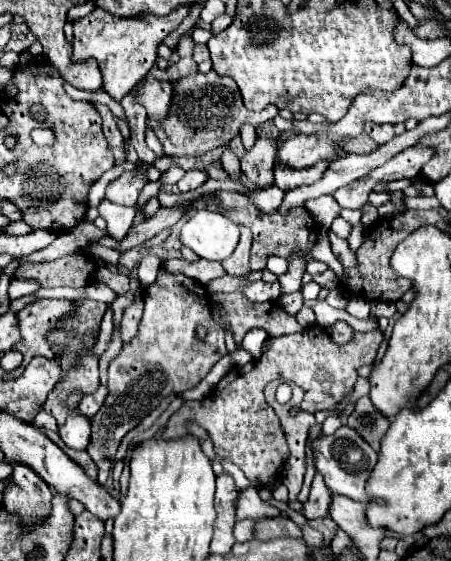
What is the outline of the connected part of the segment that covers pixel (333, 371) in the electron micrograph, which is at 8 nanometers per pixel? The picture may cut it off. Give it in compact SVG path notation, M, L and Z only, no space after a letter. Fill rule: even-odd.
M312 326L304 334L270 338L268 350L262 354L260 360L248 362L246 366L232 366L204 400L184 402L180 410L170 416L162 434L168 440L186 436L188 430L184 428L184 422L194 420L212 436L216 450L212 466L216 476L224 474L222 458L228 458L246 474L250 486L268 486L272 480L278 478L278 474L284 472L284 466L290 458L290 448L280 418L276 416L274 408L270 408L264 400L266 384L272 380L294 380L304 390L302 410L310 414L318 410L330 410L354 390L354 384L358 380L358 368L374 362L380 342L382 332L372 330L356 332L352 342L348 342L346 346L338 346L332 342L328 330L322 326ZM344 376L348 376L348 382L344 382Z

